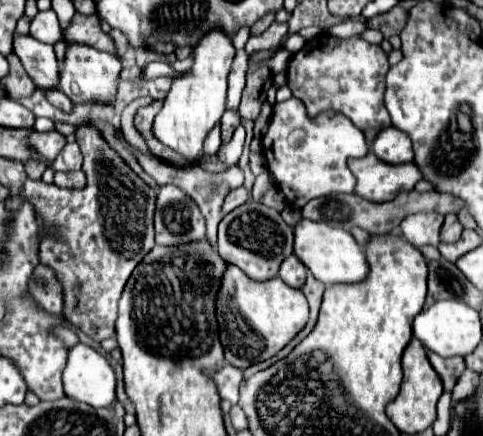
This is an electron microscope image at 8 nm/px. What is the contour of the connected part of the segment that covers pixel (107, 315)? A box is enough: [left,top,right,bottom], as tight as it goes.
[22,125,156,341]

